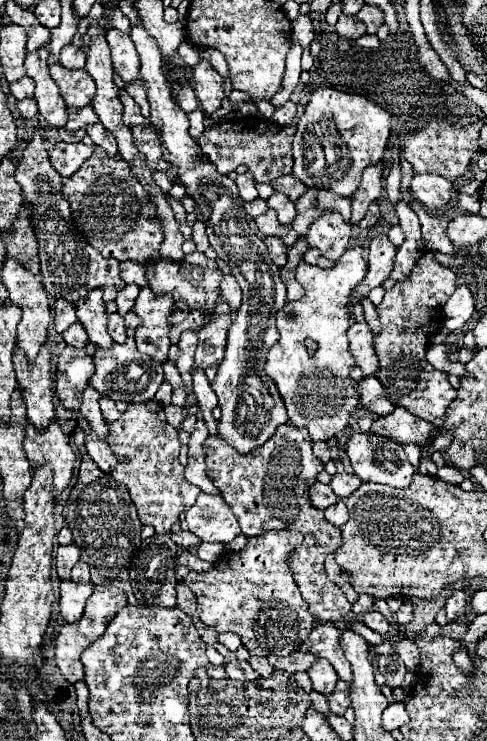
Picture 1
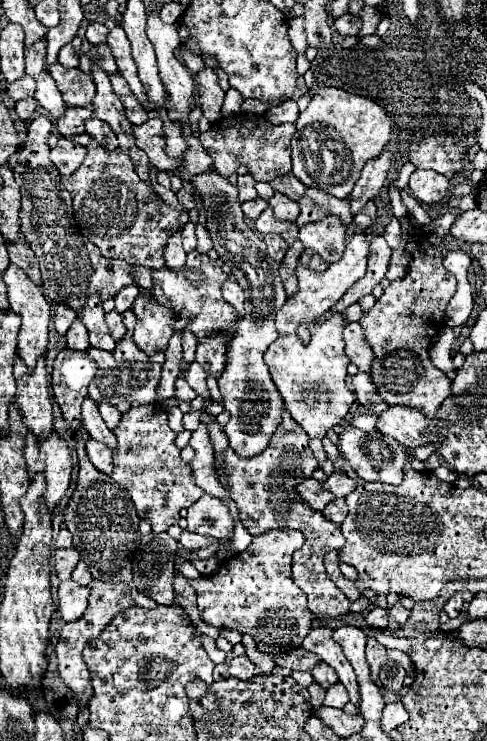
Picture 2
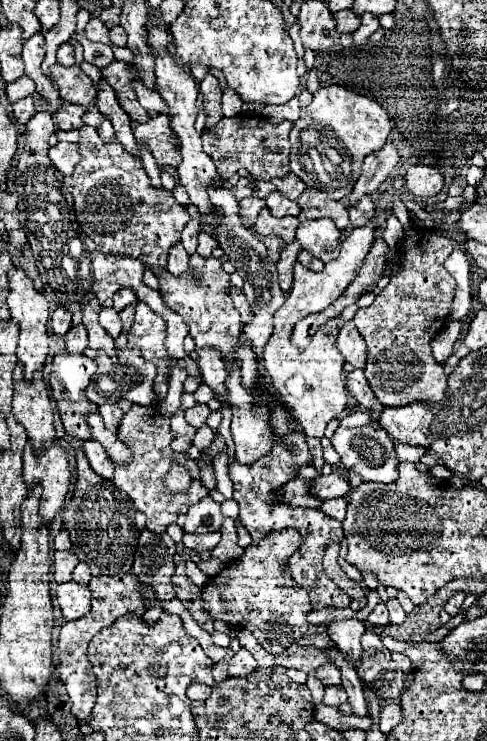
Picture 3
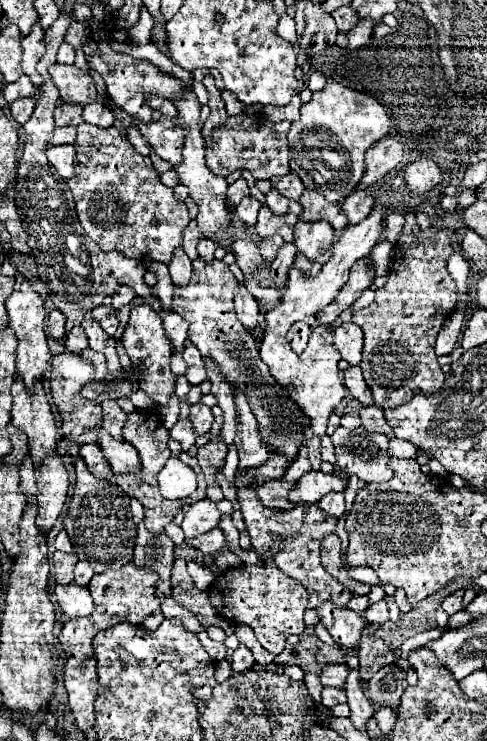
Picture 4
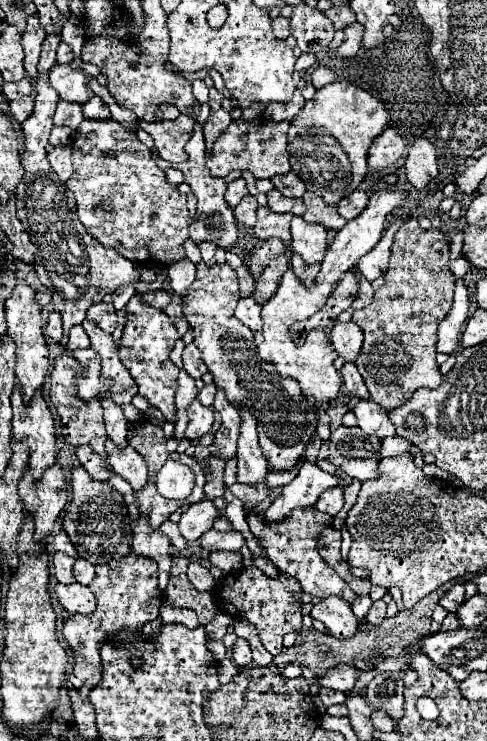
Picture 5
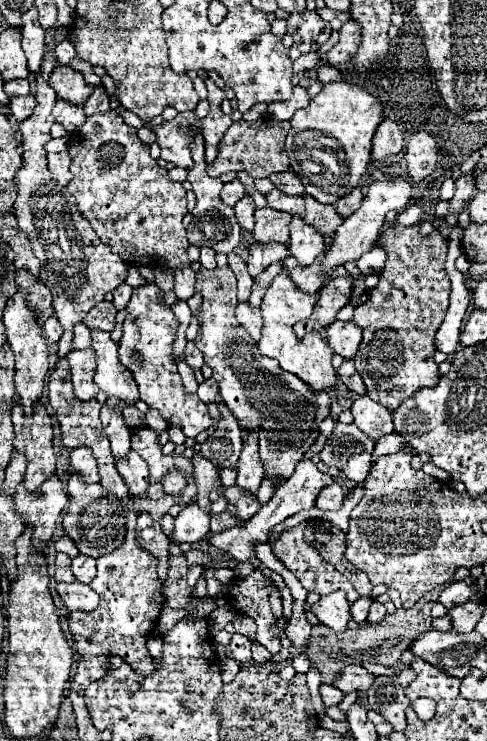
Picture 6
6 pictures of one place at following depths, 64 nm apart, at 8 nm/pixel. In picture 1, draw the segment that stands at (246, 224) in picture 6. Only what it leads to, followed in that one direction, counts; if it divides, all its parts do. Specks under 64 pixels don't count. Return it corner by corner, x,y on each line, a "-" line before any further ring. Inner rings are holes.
256,198
256,200
252,200
252,202
246,202
246,204
244,204
244,210
246,210
252,218
256,218
256,216
260,216
260,214
264,214
264,212
268,210
268,204
266,204
266,200

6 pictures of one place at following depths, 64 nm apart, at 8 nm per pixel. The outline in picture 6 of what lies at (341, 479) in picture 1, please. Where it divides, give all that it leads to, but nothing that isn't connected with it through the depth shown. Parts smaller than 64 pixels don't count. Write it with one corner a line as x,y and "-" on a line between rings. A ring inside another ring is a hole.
300,460
300,464
296,464
294,474
292,474
284,484
278,486
278,490
274,492
272,500
270,500
266,506
262,506
256,516
252,516
246,524
234,526
234,528
230,528
230,530
226,530
226,532
220,532
220,534
208,534
206,538
210,540
212,546
230,552
238,562
248,562
248,564
252,564
252,566
258,570
262,562
258,560
254,548
256,548
258,544
266,542
266,534
268,534
276,524
280,524
282,520
286,520
288,516
292,516
292,514
296,514
296,512
302,512
302,510
312,508
312,506
314,506
314,500
316,500
316,496
318,496
318,492
320,492
324,486
332,484
332,482
334,482
334,478
328,476
328,474
322,474
322,472
314,466
312,460

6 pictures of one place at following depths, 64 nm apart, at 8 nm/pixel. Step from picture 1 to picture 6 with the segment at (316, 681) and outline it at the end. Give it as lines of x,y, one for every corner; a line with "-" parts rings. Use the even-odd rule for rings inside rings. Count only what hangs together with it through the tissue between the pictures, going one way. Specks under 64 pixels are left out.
350,664
344,668
344,672
340,674
340,678
334,680
334,686
338,686
342,692
368,692
368,688
372,688
372,684
376,682
378,676
370,674
364,666
358,664

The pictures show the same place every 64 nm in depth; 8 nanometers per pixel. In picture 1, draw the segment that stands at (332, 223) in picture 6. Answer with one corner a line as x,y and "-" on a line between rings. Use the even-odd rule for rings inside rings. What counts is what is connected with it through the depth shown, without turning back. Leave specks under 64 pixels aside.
308,188
304,196
296,202
296,218
290,224
298,236
304,236
308,226
318,218
318,212
340,212
344,220
350,220
350,198
342,198
330,190
318,190
318,188

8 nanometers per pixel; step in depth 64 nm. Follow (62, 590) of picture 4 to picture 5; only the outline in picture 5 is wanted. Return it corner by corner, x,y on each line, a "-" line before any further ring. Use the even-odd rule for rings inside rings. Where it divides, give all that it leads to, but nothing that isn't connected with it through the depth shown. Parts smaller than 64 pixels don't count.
78,582
74,584
56,584
56,596
62,608
70,614
80,612
80,614
90,614
96,608
96,596
88,586
82,586

